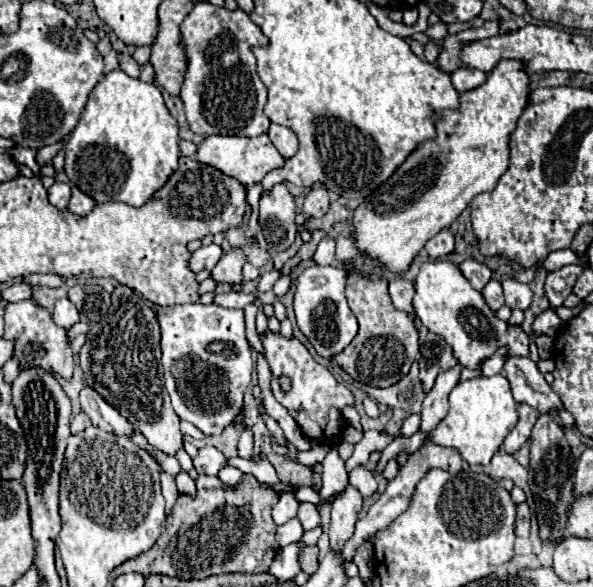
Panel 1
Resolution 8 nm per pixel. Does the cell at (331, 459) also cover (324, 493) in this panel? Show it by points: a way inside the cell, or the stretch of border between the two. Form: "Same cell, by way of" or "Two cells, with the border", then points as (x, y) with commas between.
Same cell, by way of (329, 476)

